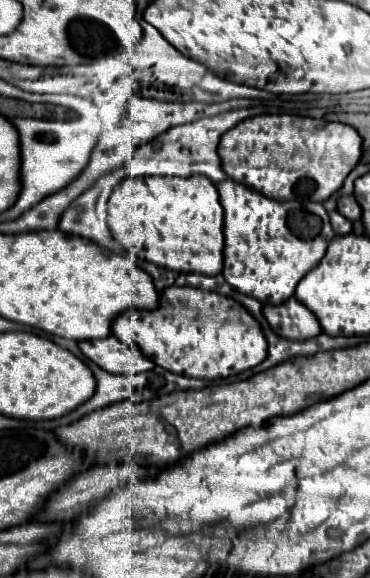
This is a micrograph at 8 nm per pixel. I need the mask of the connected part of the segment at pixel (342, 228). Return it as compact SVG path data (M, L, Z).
M337 211L329 213L329 219L331 219L331 225L333 225L335 235L347 235L347 233L351 233L351 221L345 219L343 215L339 215Z

